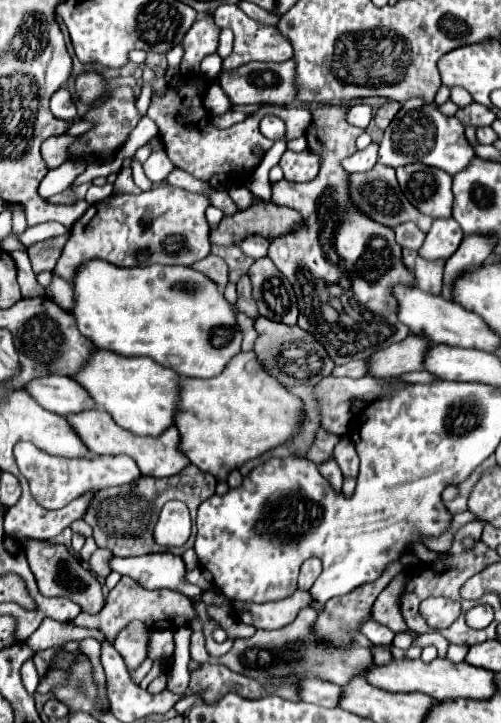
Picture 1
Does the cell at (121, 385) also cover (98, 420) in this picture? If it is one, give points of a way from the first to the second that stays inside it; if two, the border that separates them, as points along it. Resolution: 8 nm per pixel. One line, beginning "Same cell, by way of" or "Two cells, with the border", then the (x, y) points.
Two cells, with the border (94, 407), (108, 412), (121, 428), (126, 428), (139, 436), (160, 436), (169, 426), (174, 425)

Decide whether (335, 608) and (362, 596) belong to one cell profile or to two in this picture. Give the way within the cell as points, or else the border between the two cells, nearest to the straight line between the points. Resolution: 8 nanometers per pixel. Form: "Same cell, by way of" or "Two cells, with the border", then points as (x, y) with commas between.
Same cell, by way of (349, 608)

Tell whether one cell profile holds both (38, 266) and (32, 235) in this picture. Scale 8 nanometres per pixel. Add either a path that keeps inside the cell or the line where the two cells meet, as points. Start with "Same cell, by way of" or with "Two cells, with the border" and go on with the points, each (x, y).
Two cells, with the border (25, 250), (29, 246), (31, 246), (31, 244), (36, 244), (37, 242), (48, 240), (52, 237), (64, 236), (66, 233), (69, 232)

